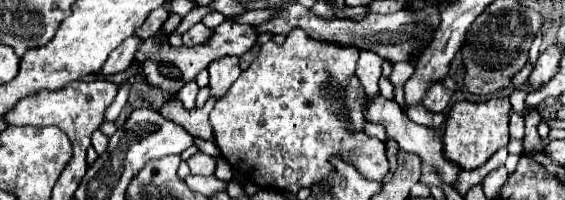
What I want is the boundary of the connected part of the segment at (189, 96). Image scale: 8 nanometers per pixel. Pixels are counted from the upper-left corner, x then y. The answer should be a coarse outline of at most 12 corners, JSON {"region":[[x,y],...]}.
{"region":[[196,82],[180,90],[178,100],[186,110],[194,108],[198,88]]}

